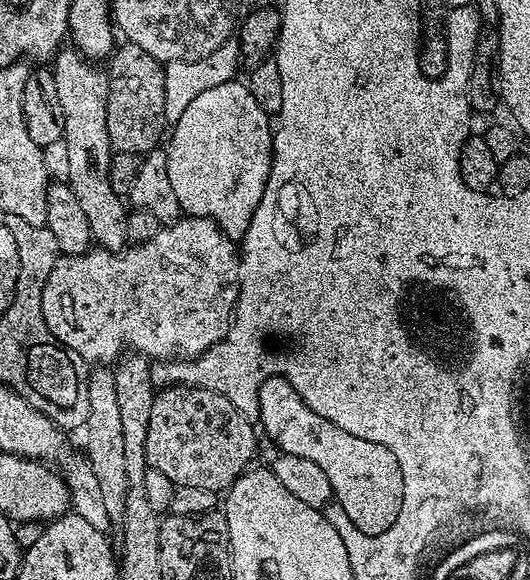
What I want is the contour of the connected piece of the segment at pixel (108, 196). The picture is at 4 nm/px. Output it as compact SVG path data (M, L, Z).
M64 46L55 53L53 57L53 67L51 73L53 74L53 82L57 85L57 99L61 101L61 118L63 119L63 141L67 147L68 161L69 161L69 178L65 183L73 190L73 194L77 194L77 202L81 202L81 207L85 214L85 218L89 218L89 230L91 231L91 239L100 248L108 248L111 252L122 252L124 248L128 247L129 241L125 234L125 222L127 221L127 213L129 211L128 205L125 203L124 197L120 193L113 190L111 185L111 157L113 149L109 142L109 126L107 125L107 74L102 67L98 68L98 63L92 62L88 57L84 56L78 48L74 46Z

